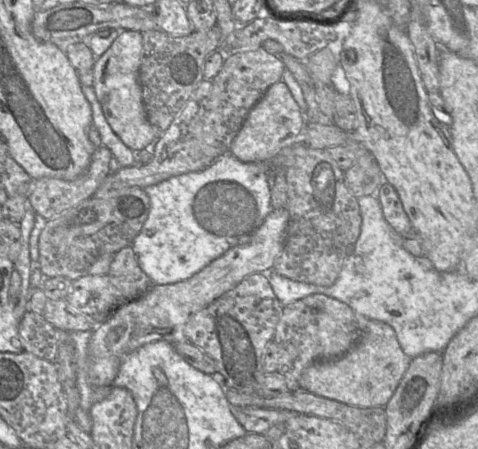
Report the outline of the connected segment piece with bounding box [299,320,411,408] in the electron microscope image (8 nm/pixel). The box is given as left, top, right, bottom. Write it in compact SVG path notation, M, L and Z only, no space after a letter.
M369 320L361 339L344 355L310 364L299 379L299 387L312 394L360 408L383 407L406 372L411 358L402 350L388 324Z

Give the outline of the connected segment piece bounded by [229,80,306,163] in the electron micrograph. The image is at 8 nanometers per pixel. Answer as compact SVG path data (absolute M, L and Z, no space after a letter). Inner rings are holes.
M280 80L271 85L250 110L232 141L229 153L244 163L262 162L276 155L281 149L299 141L305 125L303 112L287 85Z

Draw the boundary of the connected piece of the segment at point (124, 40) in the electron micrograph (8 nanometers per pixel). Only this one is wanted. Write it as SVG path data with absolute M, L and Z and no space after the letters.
M134 30L120 31L118 37L92 68L93 88L104 116L113 132L132 151L144 150L155 142L142 102L139 68L142 59L142 33Z

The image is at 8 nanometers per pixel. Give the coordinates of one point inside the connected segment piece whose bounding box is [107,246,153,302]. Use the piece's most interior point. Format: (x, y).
(125, 274)

